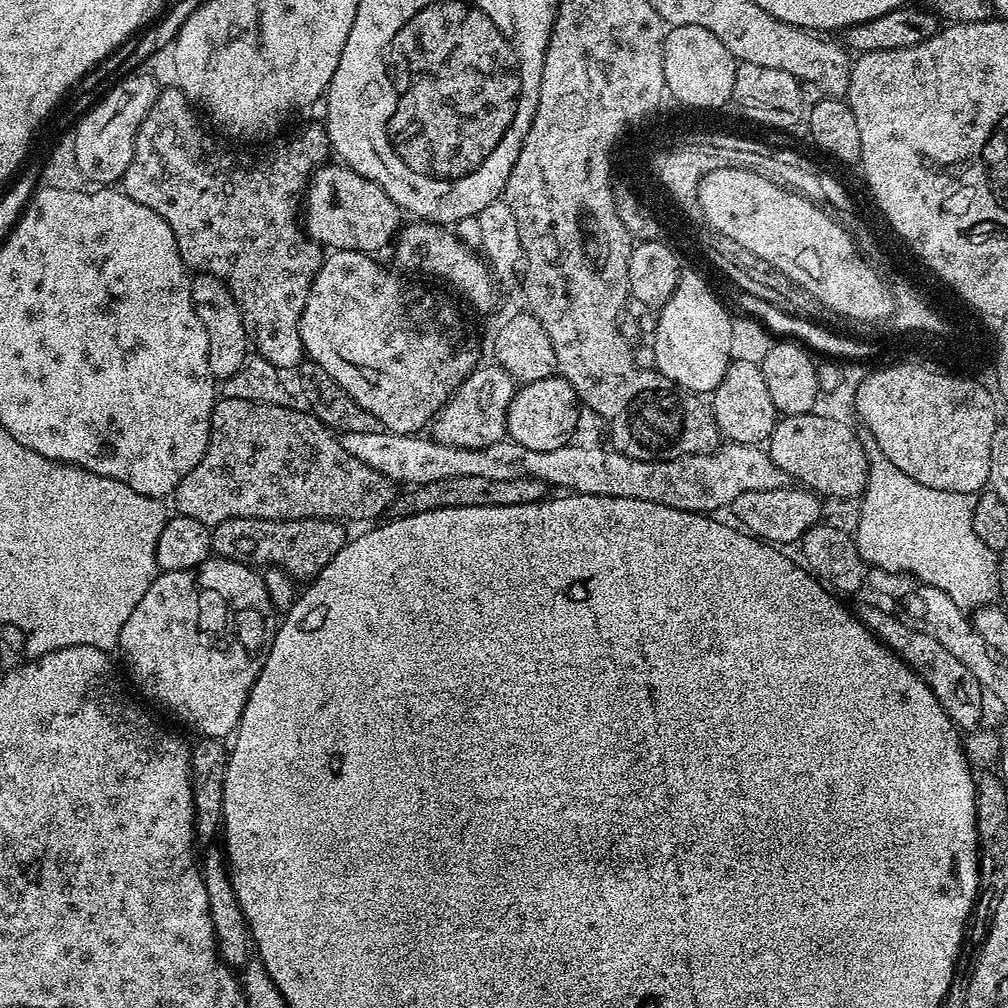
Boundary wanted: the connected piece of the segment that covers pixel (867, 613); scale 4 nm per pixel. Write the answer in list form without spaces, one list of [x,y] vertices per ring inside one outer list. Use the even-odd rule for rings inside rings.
[[[872,602],[858,612],[858,619],[891,652],[895,652],[908,663],[919,674],[920,680],[926,682],[926,686],[930,686],[934,698],[938,698],[942,710],[946,710],[946,714],[956,723],[957,728],[976,730],[981,727],[980,719],[984,716],[984,700],[986,701],[984,688],[978,678],[974,678],[974,674],[970,674],[970,670],[966,670],[966,666],[962,666],[962,662],[958,662],[958,658],[954,658],[954,654],[950,654],[950,650],[946,650],[942,642],[938,642],[938,638],[930,638],[930,634],[914,630],[905,620],[900,620],[892,612],[885,612]]]

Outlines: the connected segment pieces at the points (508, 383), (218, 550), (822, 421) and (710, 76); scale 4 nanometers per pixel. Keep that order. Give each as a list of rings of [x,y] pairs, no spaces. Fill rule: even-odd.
[[[495,362],[481,363],[457,386],[451,398],[436,413],[430,424],[431,439],[446,446],[463,448],[494,446],[494,442],[508,435],[506,416],[517,387],[516,379],[503,366]]]
[[[230,518],[212,528],[212,550],[219,559],[237,560],[253,566],[276,565],[289,577],[303,582],[315,580],[316,575],[332,561],[334,554],[342,550],[346,542],[345,525],[335,520],[251,520],[250,518]]]
[[[810,411],[797,416],[780,416],[766,441],[768,456],[774,462],[774,466],[778,466],[778,470],[788,475],[789,481],[811,488],[821,497],[833,496],[836,500],[854,499],[853,501],[863,497],[864,487],[868,481],[868,455],[864,452],[861,437],[859,435],[856,437],[852,433],[850,425],[843,424],[832,416],[816,415],[815,411]]]
[[[702,26],[669,27],[664,34],[662,70],[664,86],[669,97],[673,96],[688,108],[720,108],[732,100],[737,60]]]

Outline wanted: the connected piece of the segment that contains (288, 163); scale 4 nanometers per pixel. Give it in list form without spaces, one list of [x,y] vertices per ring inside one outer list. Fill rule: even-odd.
[[[165,87],[161,91],[154,104],[150,106],[150,110],[134,138],[134,158],[130,158],[130,166],[126,170],[122,181],[122,190],[127,196],[134,198],[134,202],[142,202],[142,206],[150,206],[150,210],[154,210],[154,214],[158,214],[167,222],[174,234],[174,242],[178,242],[178,254],[188,269],[196,274],[216,276],[226,285],[238,306],[238,310],[242,314],[242,322],[244,323],[244,329],[248,331],[251,347],[262,358],[266,358],[266,362],[270,362],[275,368],[287,370],[287,368],[293,367],[292,369],[295,369],[306,356],[302,346],[302,338],[300,337],[302,310],[306,306],[306,298],[310,294],[310,286],[314,282],[314,278],[318,274],[326,255],[325,249],[308,237],[308,233],[302,223],[301,212],[302,197],[305,195],[312,173],[321,164],[325,163],[330,156],[327,127],[323,123],[308,124],[301,132],[294,133],[289,140],[284,140],[281,144],[274,145],[273,148],[264,148],[261,152],[235,152],[232,148],[224,149],[210,133],[199,132],[192,125],[192,112],[194,112],[193,105],[189,103],[187,97],[183,95],[178,87]]]

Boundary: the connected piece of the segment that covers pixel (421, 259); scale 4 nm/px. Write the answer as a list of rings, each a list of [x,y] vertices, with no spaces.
[[[427,222],[408,223],[401,227],[394,241],[396,260],[401,264],[399,267],[401,269],[409,268],[412,272],[425,272],[428,276],[437,276],[438,279],[445,280],[449,284],[447,287],[457,297],[465,296],[478,311],[490,311],[496,304],[498,284],[489,265],[477,253],[476,257],[462,241],[456,240],[455,234],[452,233],[455,231],[449,230],[445,225]]]

